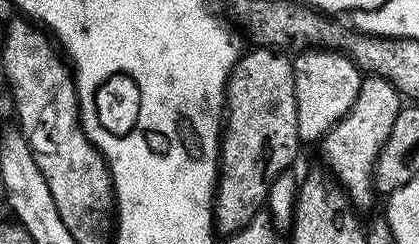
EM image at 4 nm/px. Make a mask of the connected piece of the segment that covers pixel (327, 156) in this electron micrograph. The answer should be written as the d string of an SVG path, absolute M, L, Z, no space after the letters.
M365 75L359 85L359 97L355 97L355 105L351 105L349 112L319 140L321 159L326 167L324 170L348 195L349 202L354 208L369 207L373 199L375 200L373 189L375 161L387 137L391 137L395 117L399 117L402 106L403 96L395 89L395 85L391 85L391 81L378 75Z

